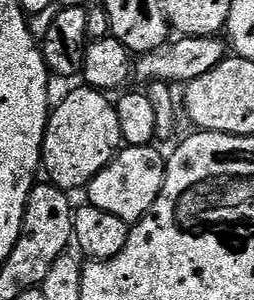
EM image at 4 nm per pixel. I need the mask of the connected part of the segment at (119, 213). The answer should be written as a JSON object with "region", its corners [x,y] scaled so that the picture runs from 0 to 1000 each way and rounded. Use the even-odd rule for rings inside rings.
{"region":[[[618,487],[480,490],[457,527],[417,560],[390,567],[390,580],[374,580],[374,593],[343,630],[343,650],[350,650],[343,653],[346,677],[370,680],[390,700],[421,700],[421,713],[453,713],[453,727],[469,727],[492,747],[512,753],[535,747],[539,737],[587,710],[594,687],[610,687],[610,660],[626,660],[626,633],[642,633],[650,537],[654,523],[642,507],[634,520]]]}

